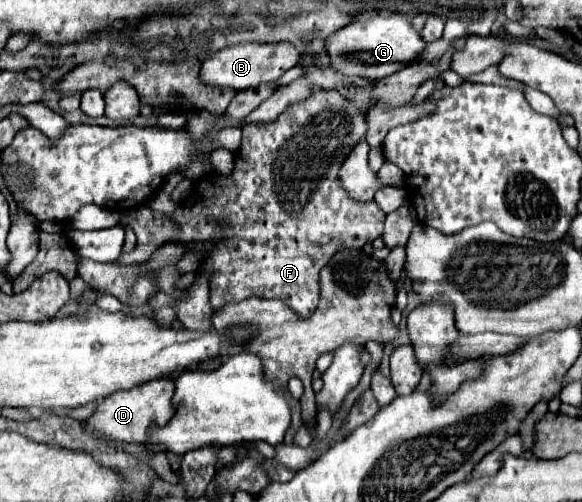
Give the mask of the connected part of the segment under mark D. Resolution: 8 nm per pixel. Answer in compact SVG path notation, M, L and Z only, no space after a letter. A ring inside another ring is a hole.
M153 379L133 389L111 393L101 403L97 403L97 409L87 419L85 431L93 437L101 435L105 439L121 441L121 443L145 443L147 429L153 423L163 427L173 417L173 405L171 405L173 391L175 391L175 385L171 379Z

